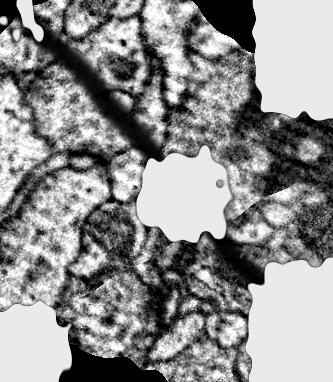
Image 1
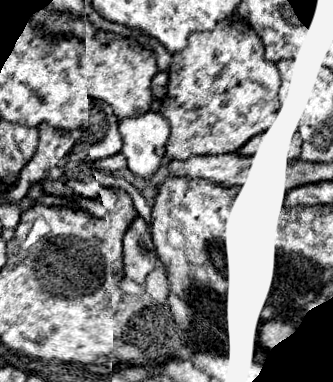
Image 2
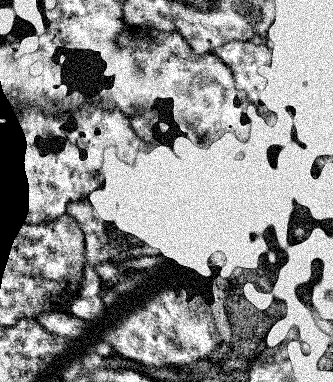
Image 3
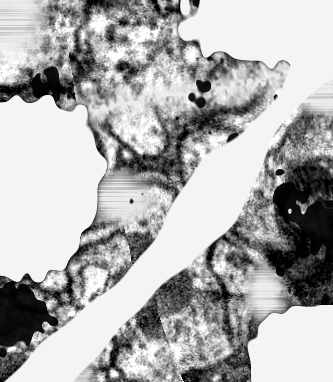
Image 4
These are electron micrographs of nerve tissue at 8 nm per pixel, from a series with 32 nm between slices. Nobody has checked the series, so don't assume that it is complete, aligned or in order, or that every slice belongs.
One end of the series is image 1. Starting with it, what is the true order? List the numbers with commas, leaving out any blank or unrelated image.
1, 2, 3, 4

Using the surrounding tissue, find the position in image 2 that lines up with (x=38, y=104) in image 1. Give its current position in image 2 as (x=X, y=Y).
(x=220, y=34)

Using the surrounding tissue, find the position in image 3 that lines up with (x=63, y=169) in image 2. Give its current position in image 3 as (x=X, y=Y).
(x=117, y=239)

